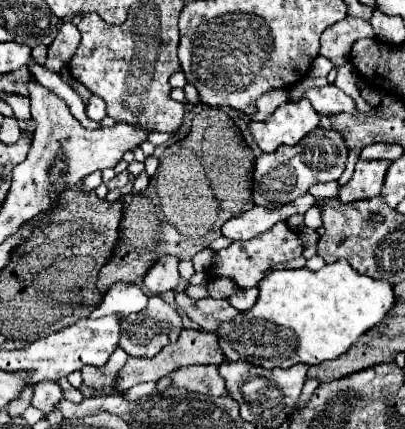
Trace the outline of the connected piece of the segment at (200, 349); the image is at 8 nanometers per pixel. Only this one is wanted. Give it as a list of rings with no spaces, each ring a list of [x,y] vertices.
[[[182,329],[180,337],[176,343],[164,347],[158,355],[154,355],[154,359],[138,359],[138,357],[130,357],[124,365],[124,369],[120,371],[120,381],[116,385],[116,389],[128,391],[130,387],[138,385],[138,383],[146,383],[146,381],[158,381],[160,377],[166,377],[172,369],[178,367],[186,367],[186,365],[220,365],[224,363],[224,353],[220,353],[220,337],[202,329]]]

